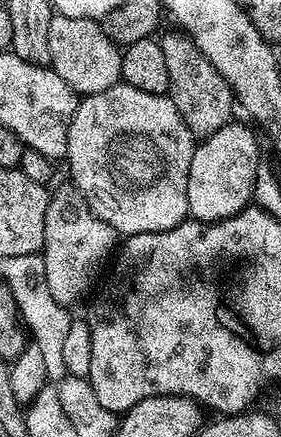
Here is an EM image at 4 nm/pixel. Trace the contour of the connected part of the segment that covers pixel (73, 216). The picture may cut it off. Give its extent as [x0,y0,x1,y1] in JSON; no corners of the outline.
[43,185,119,305]

